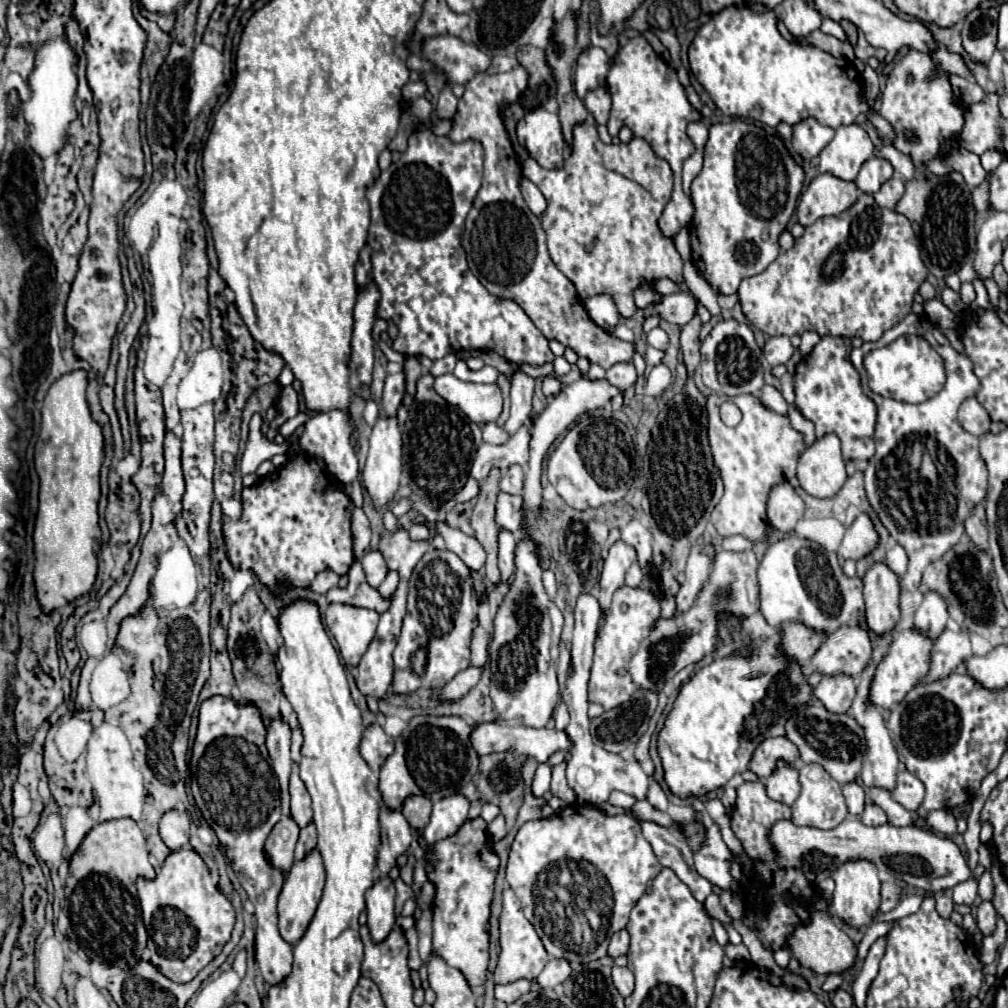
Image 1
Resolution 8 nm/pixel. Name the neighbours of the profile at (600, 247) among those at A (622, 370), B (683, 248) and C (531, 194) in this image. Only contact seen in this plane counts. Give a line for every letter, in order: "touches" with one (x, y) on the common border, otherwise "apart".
A: apart
B: touches (676, 250)
C: touches (539, 191)

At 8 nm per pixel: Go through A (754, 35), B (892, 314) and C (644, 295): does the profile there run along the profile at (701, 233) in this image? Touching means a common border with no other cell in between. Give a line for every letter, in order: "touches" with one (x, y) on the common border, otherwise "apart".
A: touches (739, 118)
B: touches (759, 272)
C: apart

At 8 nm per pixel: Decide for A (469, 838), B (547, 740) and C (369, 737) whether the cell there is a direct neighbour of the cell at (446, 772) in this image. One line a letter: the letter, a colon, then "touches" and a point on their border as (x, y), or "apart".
A: apart
B: touches (472, 741)
C: touches (388, 757)

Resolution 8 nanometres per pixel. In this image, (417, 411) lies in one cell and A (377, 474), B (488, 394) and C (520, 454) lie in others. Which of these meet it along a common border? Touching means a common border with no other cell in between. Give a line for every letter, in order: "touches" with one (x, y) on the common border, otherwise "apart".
A: touches (403, 440)
B: touches (453, 404)
C: touches (473, 460)

